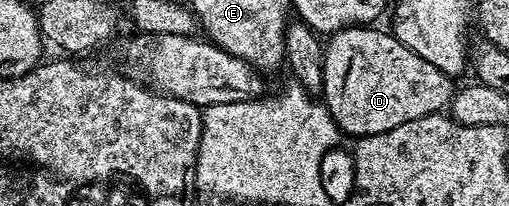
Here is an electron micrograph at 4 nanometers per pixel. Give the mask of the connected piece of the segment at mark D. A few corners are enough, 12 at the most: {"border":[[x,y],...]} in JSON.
{"border":[[378,27],[324,42],[323,103],[346,138],[412,126],[454,78]]}

